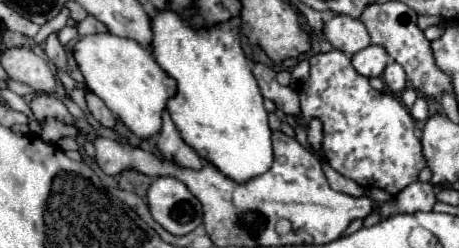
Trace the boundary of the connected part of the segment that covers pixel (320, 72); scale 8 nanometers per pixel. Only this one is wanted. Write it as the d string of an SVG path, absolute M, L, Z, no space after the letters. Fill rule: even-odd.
M329 51L319 53L309 59L311 63L311 75L309 79L297 89L301 111L295 115L295 121L299 127L307 125L311 119L319 119L323 123L323 155L327 157L329 165L341 173L347 179L353 179L361 187L379 187L391 195L399 193L409 183L417 181L419 171L425 167L425 159L421 153L421 143L415 137L415 121L409 115L409 111L389 93L379 93L369 85L369 79L359 75L351 59L343 51Z

